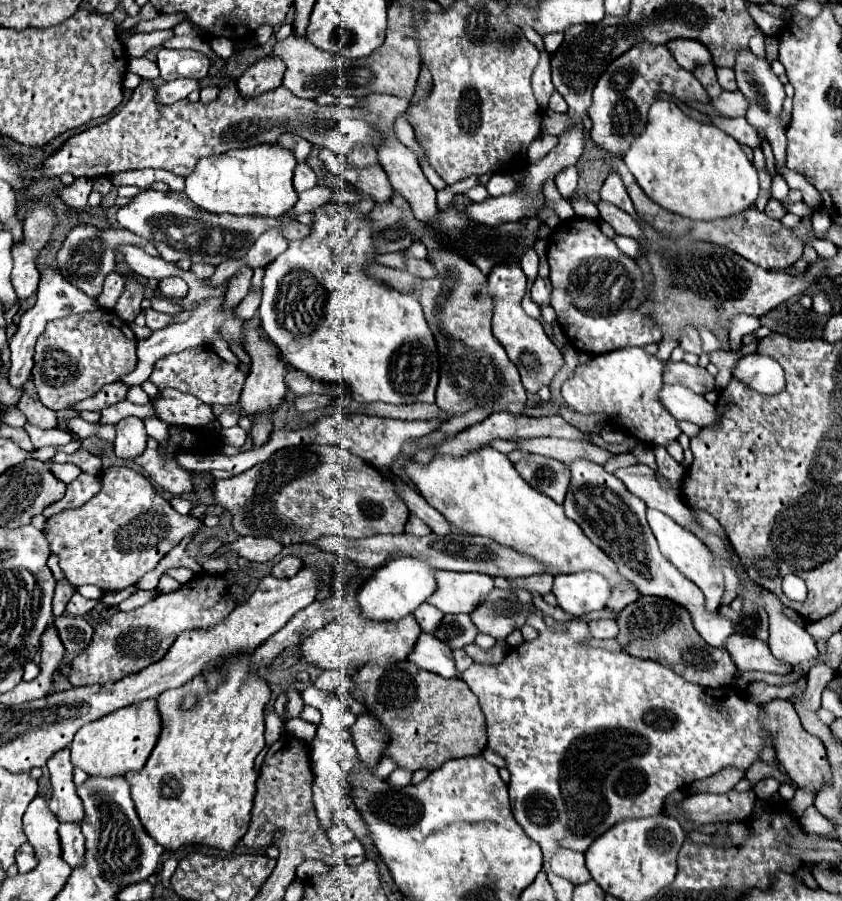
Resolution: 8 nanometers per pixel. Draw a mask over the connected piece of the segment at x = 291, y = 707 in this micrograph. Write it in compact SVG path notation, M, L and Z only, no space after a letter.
M292 685L288 687L287 691L288 703L286 705L286 719L285 721L289 721L293 718L299 717L304 703L301 699L301 693L297 691Z

